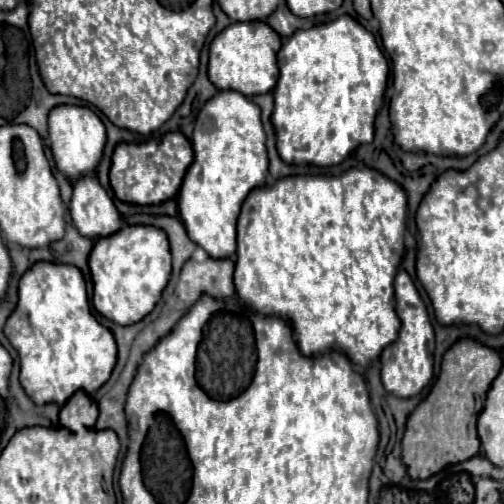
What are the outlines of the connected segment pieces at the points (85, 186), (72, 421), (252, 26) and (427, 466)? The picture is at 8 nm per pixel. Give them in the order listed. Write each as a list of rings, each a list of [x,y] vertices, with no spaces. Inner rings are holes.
[[[85,174],[73,182],[69,212],[75,228],[87,238],[111,236],[121,228],[121,216],[95,174]]]
[[[77,392],[73,394],[63,406],[59,414],[59,422],[65,428],[93,428],[97,420],[97,404],[91,400],[89,394]]]
[[[233,22],[215,36],[209,48],[209,80],[221,90],[237,90],[245,96],[271,92],[279,78],[279,34],[267,22]]]
[[[473,338],[457,340],[443,356],[441,376],[427,398],[411,412],[403,436],[403,462],[411,478],[429,478],[447,464],[457,464],[477,456],[481,442],[477,436],[477,418],[485,404],[485,394],[501,370],[501,352],[479,344]],[[455,380],[455,400],[453,400]]]

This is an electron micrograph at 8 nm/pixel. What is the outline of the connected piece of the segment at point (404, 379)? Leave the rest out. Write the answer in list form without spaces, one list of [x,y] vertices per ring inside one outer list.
[[[399,270],[395,276],[395,312],[401,320],[399,336],[393,344],[389,344],[381,354],[381,380],[387,392],[399,398],[411,398],[419,394],[429,380],[433,378],[433,350],[435,350],[435,334],[429,322],[427,310],[419,292],[405,270]]]

